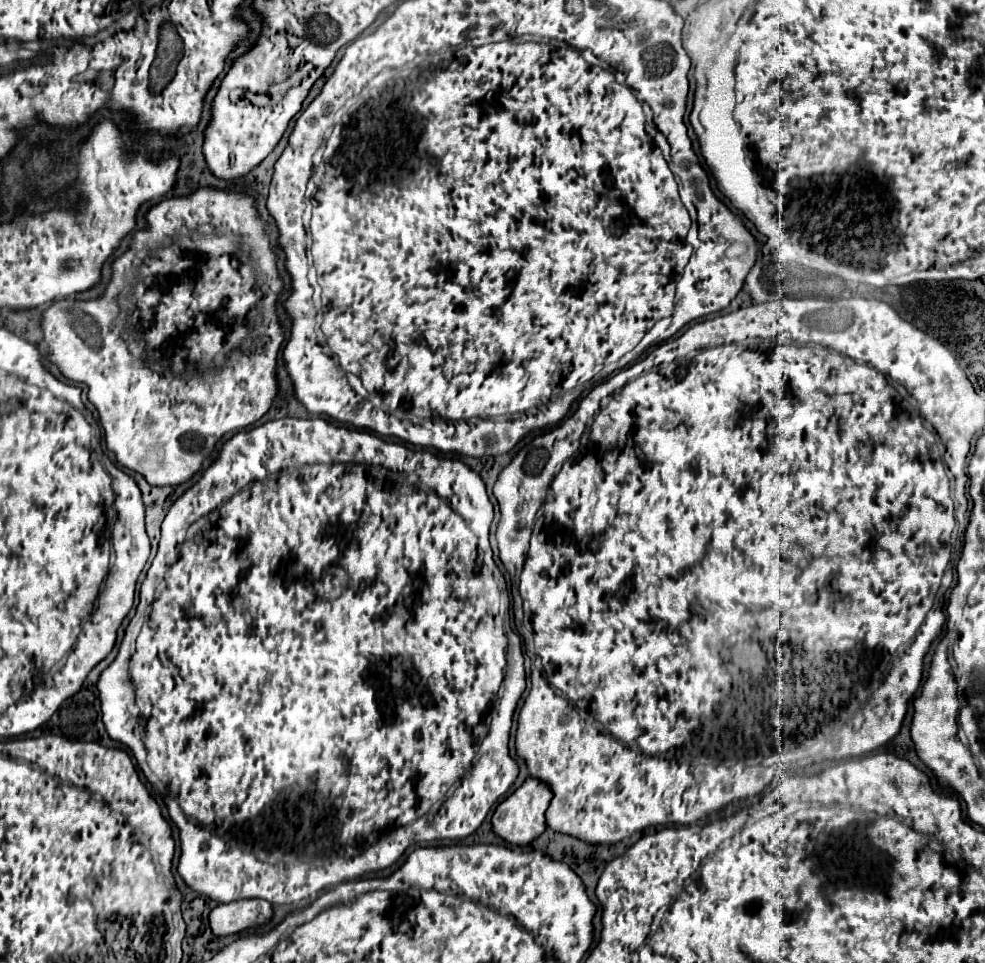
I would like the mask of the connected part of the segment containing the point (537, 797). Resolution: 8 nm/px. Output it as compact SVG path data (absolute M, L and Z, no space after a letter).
M526 779L512 795L508 795L494 811L492 815L492 831L504 839L506 843L510 845L516 845L516 847L526 847L530 845L536 837L540 837L546 829L546 823L544 823L544 811L548 809L548 803L552 799L552 793L550 789L536 781L536 779Z

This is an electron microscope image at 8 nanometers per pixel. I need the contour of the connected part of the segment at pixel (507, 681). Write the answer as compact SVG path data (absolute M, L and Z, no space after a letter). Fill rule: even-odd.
M284 417L284 419L276 419L276 421L268 421L268 423L264 423L264 425L260 425L260 427L252 427L252 429L248 429L248 431L240 431L240 433L236 433L236 435L234 435L234 437L230 437L230 439L228 439L228 441L226 441L226 443L224 443L224 445L222 445L222 447L220 447L220 453L218 453L218 457L216 457L216 459L214 459L214 461L212 461L212 463L210 463L210 467L208 467L208 469L206 469L206 471L204 471L204 473L202 473L202 477L200 477L200 479L198 479L198 481L196 481L196 483L194 483L194 485L192 485L192 487L190 487L190 489L188 489L188 491L184 491L184 495L180 495L180 497L178 497L178 499L176 499L176 501L174 501L174 503L172 503L172 507L170 507L170 511L168 511L168 515L166 515L166 519L164 519L164 523L162 523L162 537L160 537L160 545L158 545L158 553L156 553L156 557L154 557L154 561L152 561L152 565L150 565L150 569L148 569L148 573L146 573L146 579L144 579L144 583L142 583L142 587L140 587L140 605L138 605L138 609L136 609L136 615L135 615L135 616L134 616L134 617L133 617L133 618L132 618L132 619L131 619L131 621L130 621L130 623L129 623L129 625L128 625L128 627L127 627L127 629L126 629L126 631L125 631L125 635L124 635L124 638L123 638L123 640L122 640L122 642L121 642L121 644L120 644L120 648L119 648L119 650L120 650L120 653L118 653L118 657L116 657L116 659L114 659L114 661L112 661L112 665L110 665L110 667L108 667L108 669L106 669L106 671L104 671L104 673L102 673L102 675L100 675L100 681L98 681L98 691L100 691L100 701L102 701L102 713L104 713L104 715L102 715L102 721L104 721L104 727L106 727L106 733L108 733L108 737L110 737L110 739L114 739L114 741L118 741L118 743L122 743L122 745L124 745L124 747L126 747L126 749L130 749L130 751L132 751L132 755L134 755L134 757L136 757L136 761L138 761L138 767L140 767L140 769L142 769L142 773L144 773L144 775L146 775L146 779L148 779L148 781L150 781L150 783L152 783L152 787L154 787L154 789L156 789L156 787L158 787L158 793L160 793L160 795L162 795L162 799L164 799L164 803L166 803L166 809L168 809L168 815L170 815L170 819L172 819L172 823L174 823L174 825L176 825L176 827L178 827L178 837L180 837L180 859L178 859L178 875L180 875L180 877L182 877L182 881L184 881L184 883L186 883L186 885L188 885L188 887L192 887L192 889L194 889L194 891L198 891L198 893L202 893L202 895L206 895L206 897L210 897L210 899L212 899L212 901L216 901L216 903L232 903L232 901L236 901L236 899L266 899L266 901L270 901L270 903L272 903L272 905L292 905L292 903L300 903L300 901L316 901L316 899L318 899L318 897L320 897L320 895L322 895L322 893L324 893L324 889L332 889L332 887L334 887L334 885L340 885L340 883L346 883L346 881L354 881L354 879L360 879L360 877L364 877L364 873L370 873L370 871L380 871L380 869L386 869L386 867L390 867L390 865L394 865L394 863L396 863L396 861L398 861L398 859L400 859L400 857L402 857L402 855L404 855L404 851L406 851L406 849L408 849L408 847L412 847L412 845L428 845L428 843L434 843L434 841L462 841L462 839L466 839L466 837L468 837L468 835L472 835L472 833L474 833L474 831L476 831L476 829L478 829L478 827L480 827L480 825L482 825L482 821L484 821L484 819L486 819L486 815L488 815L488 811L490 811L490 807L492 807L492 805L494 805L494 803L496 803L496 801L498 801L498 799L500 799L500 797L502 797L502 795L506 795L506 793L508 793L508 791L510 791L510 787L512 787L512 785L514 785L514 779L516 779L516 775L518 775L518 765L516 765L516 761L514 761L514 759L510 759L510 751L508 751L508 739L510 739L510 730L511 730L511 726L512 726L512 720L513 720L513 715L514 715L514 712L515 712L515 711L516 711L516 705L518 705L518 701L520 701L520 698L521 698L521 695L522 695L522 694L523 694L523 693L524 693L524 691L526 691L526 673L524 673L524 657L522 657L522 649L520 649L520 637L518 637L518 635L516 635L516 633L514 633L514 631L508 631L508 633L506 633L506 635L508 635L508 639L506 639L506 635L504 635L504 629L502 629L502 617L500 617L500 615L498 615L498 605L500 605L500 591L498 591L498 585L496 585L496 581L494 581L494 569L496 569L496 565L494 565L494 561L492 561L492 549L490 549L490 541L488 541L488 527L490 527L490 523L492 523L492 519L494 519L494 509L492 509L492 503L490 503L490 499L488 499L488 495L486 495L486 489L484 489L484 481L482 481L482 479L480 479L480 475L478 475L478 473L474 473L474 471L472 471L472 469L470 469L470 467L468 467L468 465L464 465L464 463L462 463L462 461L458 461L458 459L444 459L444 457L436 457L436 455L432 455L432 453L428 453L428 451L412 451L412 449L408 449L408 447L404 447L404 445L398 445L398 443L388 443L388 441L382 441L382 439L378 439L378 437L376 437L376 435L370 435L370 433L366 433L366 431L352 431L352 429L346 429L346 427L336 427L336 425L332 425L332 423L328 423L328 421L324 421L324 419L320 419L320 417L316 417L316 419L294 419L294 417ZM154 587L158 587L158 595L154 595L154 603L150 603L150 601L144 601L144 597L146 597L146 595L142 595L142 593L144 593L144 589L148 589L148 591L154 591Z

